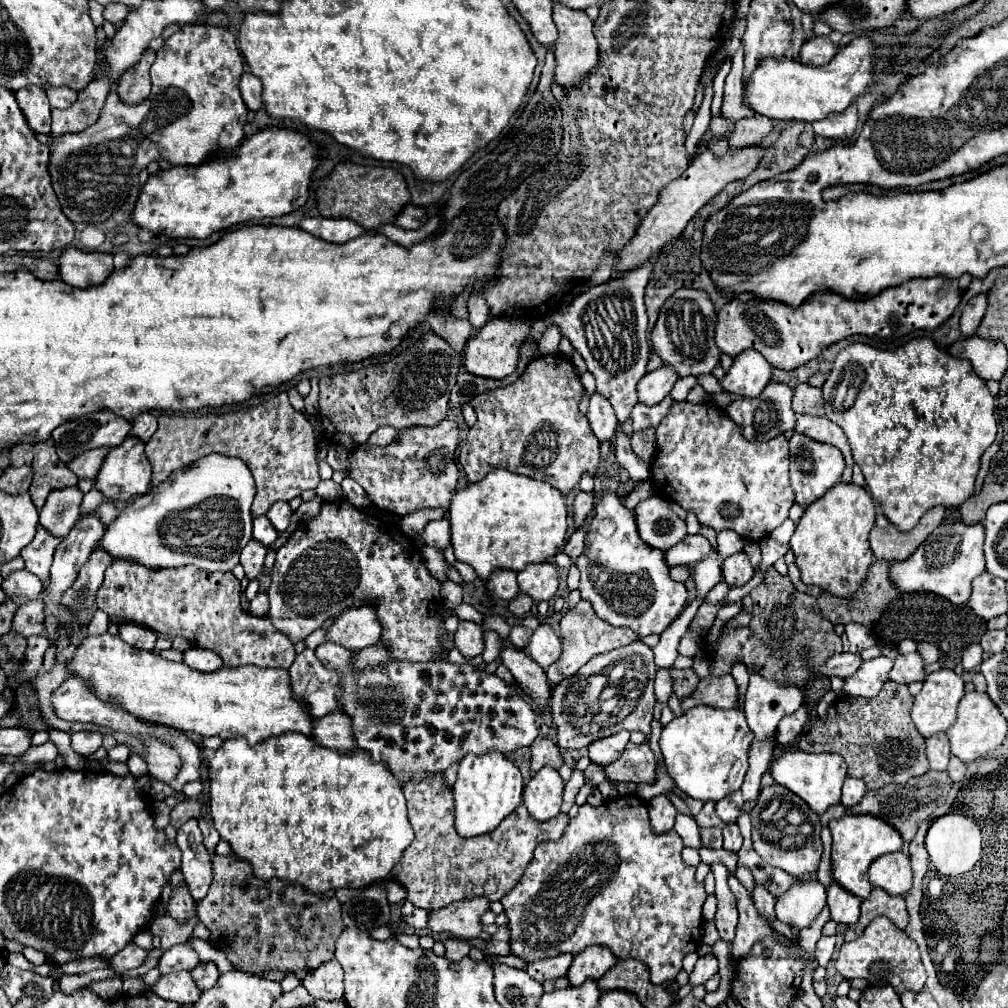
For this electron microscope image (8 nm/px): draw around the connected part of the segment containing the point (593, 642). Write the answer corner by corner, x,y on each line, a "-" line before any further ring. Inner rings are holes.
581,600
573,610
569,610
561,620
561,638
563,638
563,654
555,662
555,666
549,666
549,682
559,684
561,680
577,674
577,670
591,658
602,653
617,650
625,644
635,642
639,636
631,628
615,628
603,620
599,620
591,608
589,602

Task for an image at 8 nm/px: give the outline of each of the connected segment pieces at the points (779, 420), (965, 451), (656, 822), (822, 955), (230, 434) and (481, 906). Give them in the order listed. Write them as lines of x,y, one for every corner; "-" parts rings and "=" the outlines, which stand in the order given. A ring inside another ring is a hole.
769,382
765,390
757,398
737,398
727,406
727,414
731,420
741,426
741,432
747,440
771,440
787,430
795,428
795,412
791,410
793,390
779,382
=
931,338
909,340
907,344
903,344
901,348
893,350
893,352
891,350
877,350
877,348
867,346
867,344
851,344
851,346
847,346
845,350
841,350
837,354
833,370
829,372
821,390
825,394
825,416
831,422
835,422
837,426
843,428
843,432
845,432
849,444
851,444
855,464
863,470
863,476
865,476
865,482
867,482
867,488
869,488
873,500
877,502
881,512
887,516
887,520
893,526
897,526
901,532
913,530
915,524
919,522
919,518
927,510
931,510
933,506
939,506
939,504
941,506
961,506
975,492
975,478
977,478
977,472
979,472
979,466
981,466
981,456
995,440
997,422
995,422
995,416
993,416
993,408
995,408
993,396
989,394
989,388
985,386
985,380
981,380
973,372
971,364
967,360
953,358
951,354
943,352
941,348
937,348
937,344
=
655,796
649,802
649,820
653,832
669,832
675,824
677,810
667,796
=
823,936
819,942
817,942
817,950
815,950
815,958
819,962
819,966
827,966
827,962
831,960
831,954
833,954
833,948
835,948
835,936
=
279,392
275,398
263,402
261,406
255,408
243,408
237,412
227,412
227,414
205,414
205,416
159,416
159,428
153,434
153,438
145,444
145,456
151,462
151,486
157,486
161,482
165,482
173,470
191,466
193,462
197,462
199,458
207,456
207,454
225,454
225,456
237,456
241,458
257,484
257,494
253,500
253,508
251,508
251,516
263,516
277,500
289,502
291,498
301,496
303,490
315,490
319,484
319,470
317,470
317,458
315,458
315,434
313,434
313,426
309,424
309,420
297,412
291,404
285,392
-
289,422
295,424
293,430
289,430
=
487,898
461,900
449,904
437,912
429,912
429,930
431,934
449,934
455,938
475,938
481,934
479,918
489,910

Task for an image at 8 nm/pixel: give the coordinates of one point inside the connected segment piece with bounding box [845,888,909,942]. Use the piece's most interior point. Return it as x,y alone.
879,903

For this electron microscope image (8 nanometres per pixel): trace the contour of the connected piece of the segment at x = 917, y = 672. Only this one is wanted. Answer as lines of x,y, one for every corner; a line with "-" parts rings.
901,654
893,662
893,668
889,672
889,680
899,684
911,684
915,680
923,680
923,660
919,654

